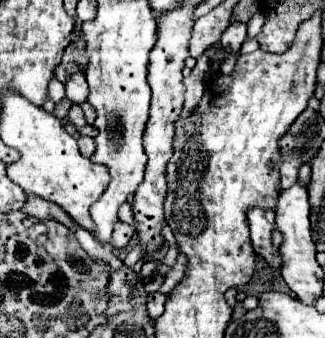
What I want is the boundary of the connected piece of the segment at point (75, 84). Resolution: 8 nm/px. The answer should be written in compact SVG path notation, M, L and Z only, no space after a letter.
M74 73L74 75L68 77L66 97L76 105L82 105L88 99L88 83L86 83L84 73Z

